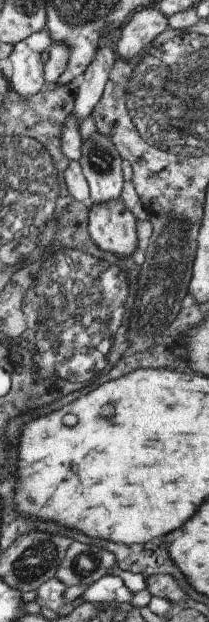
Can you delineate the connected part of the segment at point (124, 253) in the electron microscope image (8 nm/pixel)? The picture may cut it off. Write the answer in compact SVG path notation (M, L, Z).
M111 199L103 205L91 205L91 221L89 231L95 239L97 247L115 253L121 259L131 259L137 251L137 237L135 235L135 215L123 207L121 199Z

